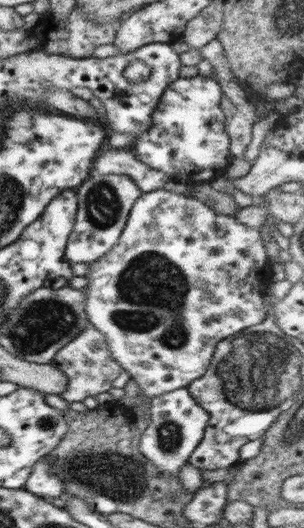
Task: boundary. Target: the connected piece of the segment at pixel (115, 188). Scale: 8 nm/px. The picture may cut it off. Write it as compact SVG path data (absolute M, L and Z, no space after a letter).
M96 170L91 171L87 179L76 188L76 222L68 238L65 257L71 263L90 263L110 252L126 226L132 205L142 193L138 185L124 174L105 175Z

